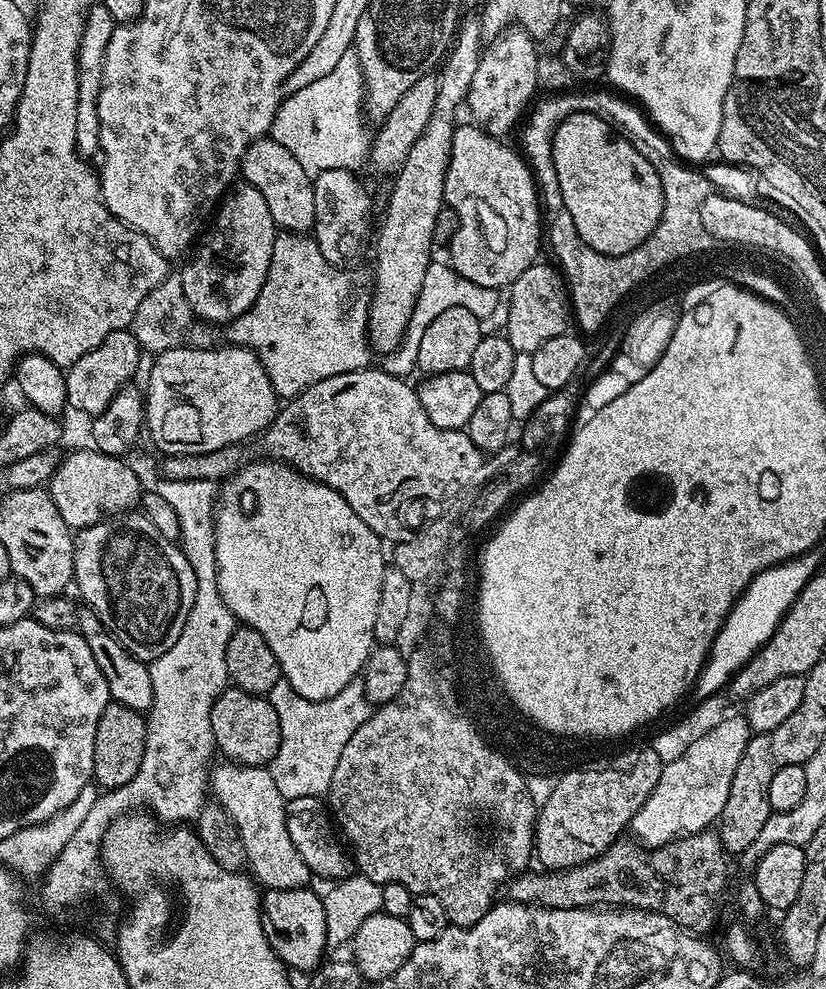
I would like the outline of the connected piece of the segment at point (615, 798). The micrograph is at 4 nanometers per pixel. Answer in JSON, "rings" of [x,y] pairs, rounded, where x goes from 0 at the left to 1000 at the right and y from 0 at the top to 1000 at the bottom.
{"rings":[[[789,754],[775,756],[771,760],[760,760],[747,768],[736,768],[732,772],[717,772],[713,777],[692,777],[678,790],[667,794],[665,804],[656,809],[649,827],[649,847],[646,850],[646,866],[655,870],[657,877],[663,880],[682,880],[701,874],[714,872],[747,852],[748,847],[764,834],[765,828],[792,797],[797,793],[800,772],[795,771],[795,763]]]}

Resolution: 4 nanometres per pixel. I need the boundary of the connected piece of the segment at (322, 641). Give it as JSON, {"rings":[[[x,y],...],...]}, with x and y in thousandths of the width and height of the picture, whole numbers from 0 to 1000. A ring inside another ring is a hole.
{"rings":[[[318,464],[310,465],[306,469],[297,468],[270,490],[265,498],[265,509],[262,512],[264,597],[287,628],[292,632],[312,637],[317,645],[322,645],[322,653],[327,653],[327,657],[332,657],[332,665],[337,665],[340,685],[349,688],[351,694],[356,694],[356,698],[366,702],[366,706],[393,708],[409,702],[414,694],[423,692],[430,686],[432,676],[436,675],[436,667],[443,666],[446,647],[450,647],[450,642],[453,642],[453,629],[458,629],[458,609],[462,605],[462,584],[467,573],[465,558],[460,555],[462,546],[453,536],[443,532],[443,528],[438,528],[438,524],[433,524],[433,520],[429,520],[429,516],[424,516],[424,508],[419,508],[419,504],[409,499],[409,495],[395,491],[389,485],[378,484],[377,481],[367,481],[364,477],[360,477],[357,473],[338,465]],[[300,496],[305,496],[305,502],[310,505],[310,515],[301,522],[291,515],[289,510],[291,497]]]}

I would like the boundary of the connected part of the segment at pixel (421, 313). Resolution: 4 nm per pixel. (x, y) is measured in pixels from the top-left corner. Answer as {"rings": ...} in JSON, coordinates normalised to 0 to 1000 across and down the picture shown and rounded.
{"rings":[[[524,265],[519,267],[516,281],[511,281],[511,293],[506,297],[506,305],[501,309],[501,317],[494,327],[489,344],[481,355],[469,357],[464,361],[465,375],[471,376],[475,380],[498,381],[498,376],[505,375],[504,363],[506,362],[506,349],[511,346],[511,338],[516,338],[516,330],[521,330],[521,326],[525,326],[525,322],[530,322],[530,317],[535,317],[535,313],[545,313],[545,309],[559,309],[576,320],[590,322],[600,315],[600,299],[603,299],[602,292],[579,289],[579,285],[569,285],[569,281],[559,281],[550,274],[546,266]]]}

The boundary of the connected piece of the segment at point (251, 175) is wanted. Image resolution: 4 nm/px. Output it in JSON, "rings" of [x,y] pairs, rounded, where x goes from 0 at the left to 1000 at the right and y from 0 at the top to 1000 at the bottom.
{"rings":[[[327,138],[310,142],[294,157],[291,176],[297,185],[317,196],[338,232],[368,237],[381,230],[379,181],[346,148]]]}

